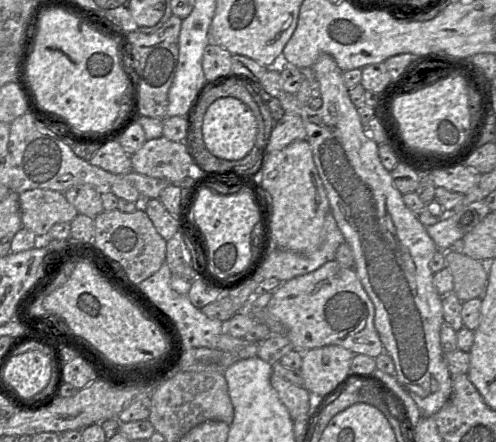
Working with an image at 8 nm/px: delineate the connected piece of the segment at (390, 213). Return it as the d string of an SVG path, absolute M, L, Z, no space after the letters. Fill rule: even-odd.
M322 54L312 68L320 85L322 106L319 109L313 110L301 104L295 94L285 91L281 91L277 98L286 114L299 115L304 123L307 142L325 187L330 211L353 252L357 276L374 304L374 326L384 352L393 359L395 377L416 403L421 417L431 416L446 404L452 393L452 375L440 342L440 329L445 323L442 296L434 286L434 273L430 269L430 262L439 249L418 216L406 206L403 194L394 186L391 173L383 166L378 153L379 145L365 130L350 99L349 89L344 85L344 72L329 54Z

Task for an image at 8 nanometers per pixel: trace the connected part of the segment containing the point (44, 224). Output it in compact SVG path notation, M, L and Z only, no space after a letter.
M31 189L18 195L23 227L35 235L47 234L56 223L71 222L79 213L64 193L51 189Z

